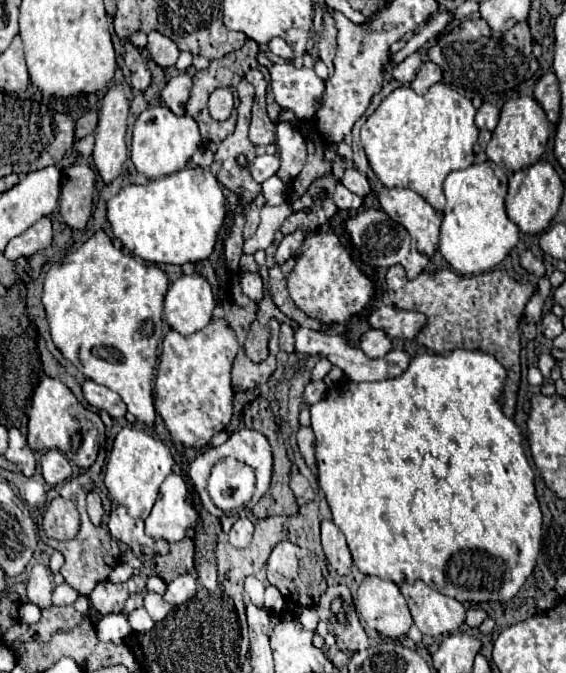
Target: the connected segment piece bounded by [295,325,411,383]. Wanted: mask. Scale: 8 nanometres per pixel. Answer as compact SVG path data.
M295 325L295 349L297 349L297 353L327 357L351 381L357 381L357 383L361 383L361 381L383 381L383 379L391 379L395 375L401 375L409 367L409 361L411 361L409 353L405 353L405 351L389 351L385 357L369 359L359 347L349 345L343 335L327 335L325 331L313 331L313 329L305 329L301 325Z

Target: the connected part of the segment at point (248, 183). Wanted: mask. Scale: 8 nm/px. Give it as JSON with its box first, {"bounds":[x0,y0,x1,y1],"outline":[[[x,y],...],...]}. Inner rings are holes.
{"bounds":[211,79,261,203],"outline":[[[242,79],[241,83],[239,83],[239,87],[237,87],[237,91],[239,91],[239,107],[237,107],[237,115],[239,115],[239,117],[237,117],[237,127],[235,127],[235,133],[229,135],[229,137],[219,145],[219,149],[217,149],[217,153],[215,153],[215,161],[213,161],[213,165],[211,165],[211,173],[219,179],[219,183],[221,183],[223,187],[227,187],[227,189],[231,189],[231,191],[243,189],[243,193],[241,193],[243,199],[245,199],[247,203],[253,203],[253,199],[255,199],[255,197],[259,195],[259,191],[261,191],[261,185],[255,183],[255,181],[251,179],[251,173],[249,173],[249,167],[251,167],[251,163],[255,161],[253,143],[251,143],[248,137],[253,105],[253,85],[247,83],[245,79]]]}

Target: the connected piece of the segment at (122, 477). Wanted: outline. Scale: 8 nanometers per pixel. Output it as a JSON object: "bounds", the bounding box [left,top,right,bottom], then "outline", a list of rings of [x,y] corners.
{"bounds":[105,427,175,519],"outline":[[[123,427],[113,441],[113,449],[109,453],[107,467],[105,467],[105,485],[107,485],[109,497],[119,505],[125,505],[131,517],[145,519],[151,513],[151,507],[159,495],[161,483],[171,473],[173,463],[175,461],[173,461],[171,449],[165,443],[145,433],[143,429]]]}

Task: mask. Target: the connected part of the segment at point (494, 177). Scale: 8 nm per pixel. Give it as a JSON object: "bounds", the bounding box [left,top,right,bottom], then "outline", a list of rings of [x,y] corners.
{"bounds":[439,161,519,275],"outline":[[[485,161],[467,169],[451,171],[443,183],[447,207],[443,211],[439,253],[461,275],[475,275],[499,265],[519,241],[519,227],[505,213],[507,173]]]}

